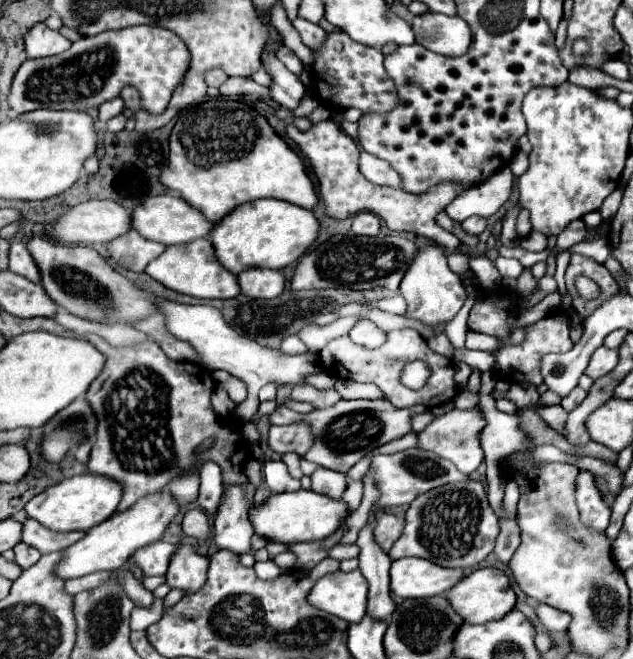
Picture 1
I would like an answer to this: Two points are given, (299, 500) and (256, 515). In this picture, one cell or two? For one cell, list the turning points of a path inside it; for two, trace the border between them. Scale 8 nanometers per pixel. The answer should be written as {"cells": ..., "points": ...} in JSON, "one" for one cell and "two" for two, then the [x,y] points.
{"cells":"one","points":[[277,512]]}

